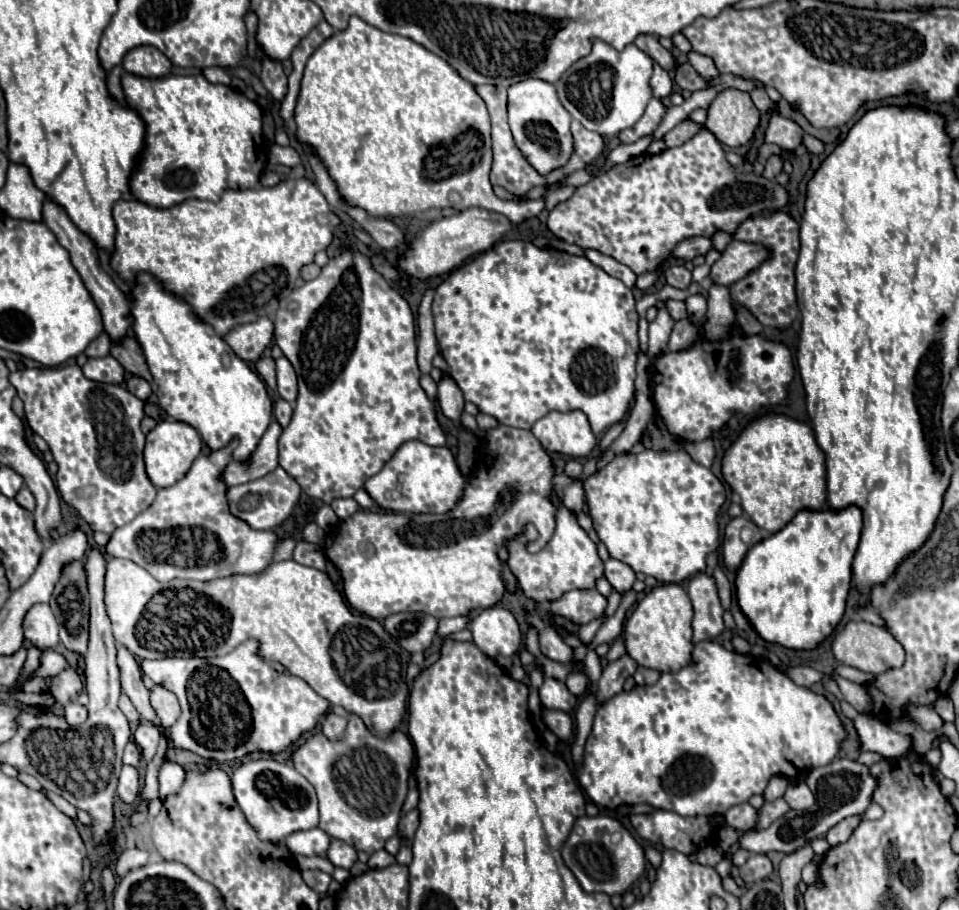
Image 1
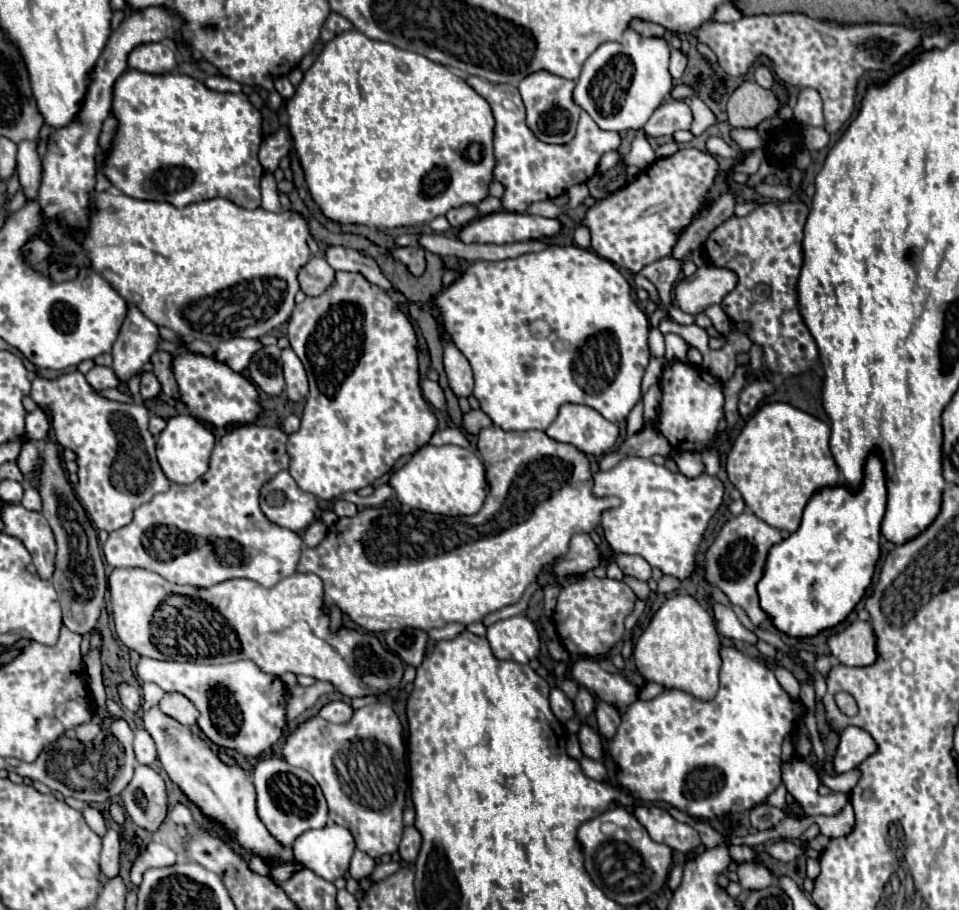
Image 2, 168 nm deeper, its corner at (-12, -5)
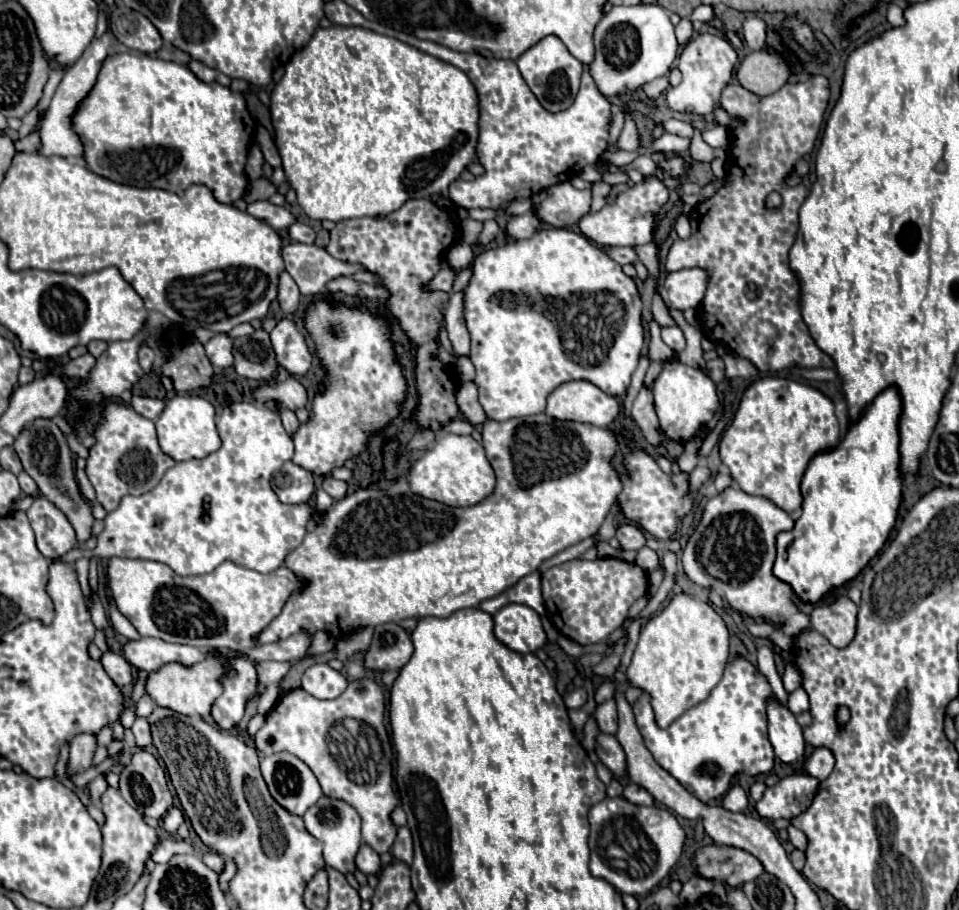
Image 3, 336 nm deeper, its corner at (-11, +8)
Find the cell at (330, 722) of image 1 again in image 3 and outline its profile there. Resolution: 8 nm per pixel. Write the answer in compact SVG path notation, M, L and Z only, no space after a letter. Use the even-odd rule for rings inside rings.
M316 663L304 671L300 687L316 699L336 699L340 697L340 693L344 693L348 681L328 665Z

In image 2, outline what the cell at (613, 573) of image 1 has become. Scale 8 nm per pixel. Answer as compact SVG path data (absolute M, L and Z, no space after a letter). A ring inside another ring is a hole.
M619 554L617 556L617 564L623 570L623 574L635 576L643 582L647 582L651 578L651 564L643 558L643 556L635 556L635 554Z

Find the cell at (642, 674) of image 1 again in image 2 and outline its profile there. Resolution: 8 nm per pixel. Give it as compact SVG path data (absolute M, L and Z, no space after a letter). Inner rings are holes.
M643 684L639 688L639 700L651 700L663 692L663 686L659 684Z

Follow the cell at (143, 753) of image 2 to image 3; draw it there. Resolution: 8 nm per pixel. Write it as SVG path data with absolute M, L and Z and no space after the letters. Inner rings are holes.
M138 717L132 725L132 733L134 733L134 739L136 739L136 745L138 747L148 747L152 745L152 737L150 737L150 727L148 727L148 721L144 717Z

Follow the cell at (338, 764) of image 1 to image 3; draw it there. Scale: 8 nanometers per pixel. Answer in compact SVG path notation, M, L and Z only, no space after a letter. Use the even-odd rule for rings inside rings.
M372 679L352 681L348 689L332 701L322 701L308 695L304 689L292 689L284 693L274 709L266 715L262 729L256 733L256 749L264 755L278 751L290 751L300 757L318 777L320 787L326 797L336 797L352 805L362 817L362 839L376 853L386 853L396 839L396 825L392 821L392 811L398 805L398 797L392 787L392 743L384 725L386 699L382 687Z

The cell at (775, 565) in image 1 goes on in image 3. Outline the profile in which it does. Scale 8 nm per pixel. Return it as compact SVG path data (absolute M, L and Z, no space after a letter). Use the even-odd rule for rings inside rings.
M888 387L880 393L864 411L864 415L848 427L846 439L832 451L818 453L802 479L802 515L796 519L790 531L776 537L776 563L774 575L788 583L802 603L818 603L828 597L830 591L844 587L852 581L872 557L882 549L890 529L896 523L896 511L902 501L902 475L900 475L900 453L898 453L898 417L900 417L900 395L896 387Z

